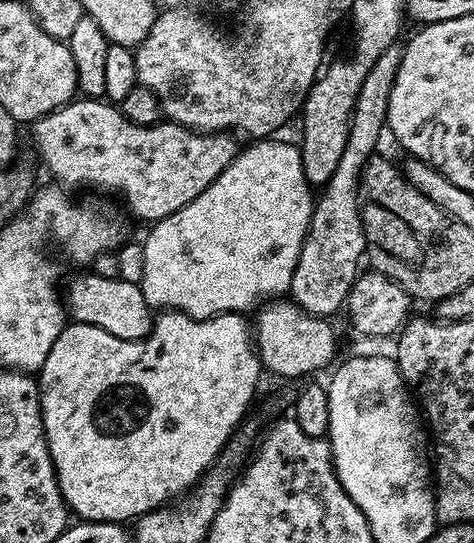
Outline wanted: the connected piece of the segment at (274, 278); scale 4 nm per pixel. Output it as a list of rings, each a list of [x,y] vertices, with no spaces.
[[[266,137],[260,141],[250,142],[251,145],[246,151],[245,148],[238,150],[237,156],[231,161],[231,165],[227,165],[227,169],[223,169],[223,173],[219,173],[219,177],[215,177],[215,181],[211,181],[211,185],[207,185],[207,189],[203,189],[203,193],[199,193],[199,197],[195,197],[195,201],[183,205],[183,209],[171,213],[165,219],[156,220],[150,226],[153,228],[150,229],[149,236],[144,236],[143,239],[145,256],[143,257],[143,277],[139,284],[143,297],[149,302],[150,307],[181,311],[193,319],[209,319],[213,315],[245,313],[248,312],[248,307],[260,308],[266,301],[272,300],[274,297],[284,296],[288,292],[291,277],[295,273],[295,265],[299,261],[301,247],[305,243],[309,219],[313,216],[315,195],[308,180],[304,177],[300,146],[293,144],[292,147],[291,144],[284,143],[283,140],[277,138],[281,137]]]

